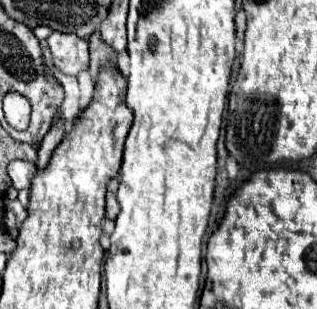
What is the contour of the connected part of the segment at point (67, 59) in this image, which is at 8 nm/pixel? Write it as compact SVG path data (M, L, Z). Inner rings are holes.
M53 32L47 38L49 52L53 58L53 66L67 76L77 76L79 72L89 68L89 44L83 38L75 38L75 34L59 34Z

